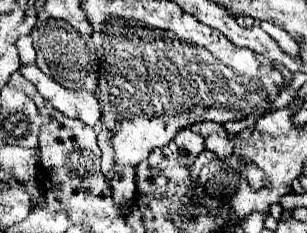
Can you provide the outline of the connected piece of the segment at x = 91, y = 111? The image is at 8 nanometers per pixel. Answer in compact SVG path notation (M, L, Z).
M21 64L19 72L25 80L33 82L39 94L49 100L61 114L69 118L79 118L87 126L97 128L101 118L101 106L99 100L89 92L73 92L67 88L61 88L55 80L51 80L47 74L43 74L35 64Z

